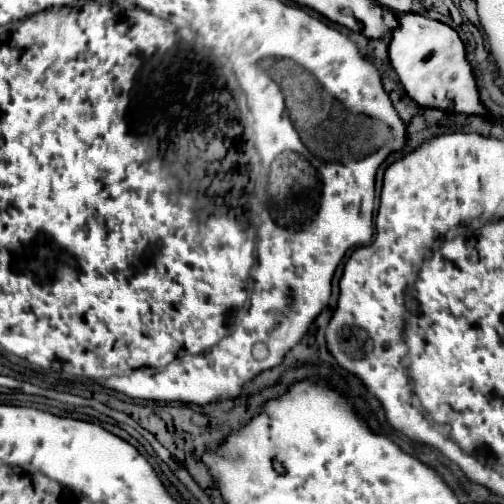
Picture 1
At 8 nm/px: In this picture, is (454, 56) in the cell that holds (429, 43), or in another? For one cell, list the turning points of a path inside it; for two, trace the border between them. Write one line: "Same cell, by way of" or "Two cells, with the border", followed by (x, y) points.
Same cell, by way of (443, 47)

